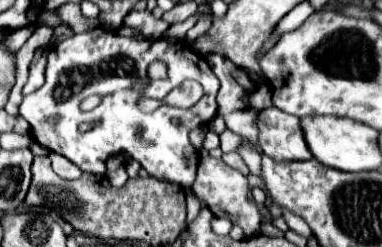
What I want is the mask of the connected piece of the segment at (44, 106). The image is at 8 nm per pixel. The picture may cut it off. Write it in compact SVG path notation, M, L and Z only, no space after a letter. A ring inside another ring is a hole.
M95 27L91 31L85 33L75 33L69 39L63 39L61 43L55 43L49 49L49 57L47 57L47 71L45 71L45 85L41 89L37 89L31 95L23 97L23 103L19 107L19 113L23 119L29 121L31 125L31 135L37 143L41 143L45 149L59 153L63 157L67 157L69 161L73 161L81 171L85 173L93 173L93 175L105 175L105 163L111 155L119 155L119 153L127 153L131 159L139 161L143 169L147 169L147 173L151 177L163 179L163 181L171 181L171 183L181 183L181 187L191 189L191 183L195 181L197 166L199 162L199 153L193 147L189 139L191 129L197 129L201 125L207 125L215 119L217 115L217 97L219 91L219 79L215 77L215 73L211 71L211 67L207 65L205 57L199 55L191 45L187 45L185 41L177 41L177 43L167 43L165 39L131 39L131 37L123 37L117 35L111 29L105 27ZM161 59L169 65L169 77L167 79L149 79L147 87L143 91L135 89L135 83L141 77L147 77L147 67L155 61ZM187 79L195 79L203 85L205 95L189 109L181 109L181 107L171 107L171 105L161 105L157 111L153 113L141 113L137 111L137 97L147 95L153 99L165 99L167 93L175 87L179 87L183 81ZM91 95L101 95L101 105L95 107L93 111L81 111L79 103L83 101L83 97L91 97ZM49 115L59 115L59 123L57 125L49 125L47 117ZM179 117L181 125L173 125L171 119ZM87 121L97 121L95 127L87 133L79 131L81 123Z

